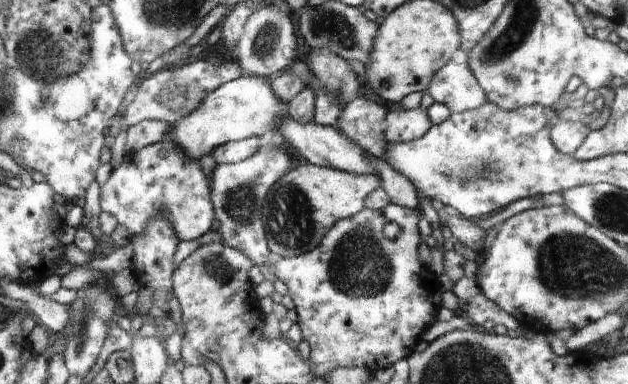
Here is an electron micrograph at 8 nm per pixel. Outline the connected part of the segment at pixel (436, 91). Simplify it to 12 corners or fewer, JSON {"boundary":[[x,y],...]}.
{"boundary":[[452,60],[426,92],[451,112],[488,102],[469,67]]}

